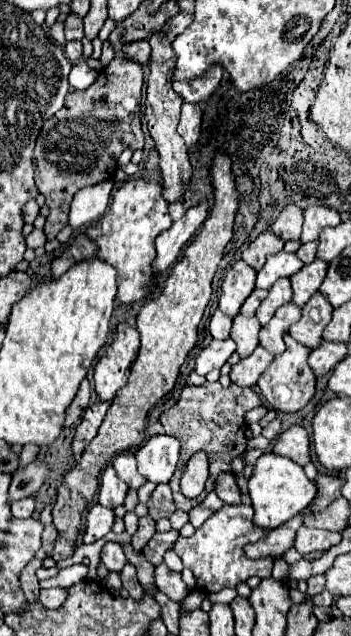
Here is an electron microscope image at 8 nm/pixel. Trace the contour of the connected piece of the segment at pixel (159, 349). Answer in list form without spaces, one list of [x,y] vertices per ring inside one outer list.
[[[217,151],[211,165],[211,187],[213,187],[213,207],[209,209],[207,219],[203,221],[199,233],[193,237],[183,257],[173,265],[171,275],[165,281],[161,293],[147,301],[137,313],[137,329],[141,333],[141,349],[131,367],[131,375],[125,387],[121,387],[111,401],[111,407],[99,427],[97,437],[87,445],[77,465],[63,477],[63,483],[57,489],[57,501],[53,505],[53,525],[59,531],[55,541],[55,549],[51,557],[55,561],[67,559],[73,555],[75,539],[79,535],[81,515],[91,505],[91,497],[95,497],[99,485],[101,469],[123,451],[137,451],[145,441],[145,417],[149,409],[173,389],[179,369],[187,357],[187,353],[197,343],[197,327],[203,317],[203,311],[211,297],[211,281],[217,271],[217,265],[223,257],[225,245],[233,235],[233,221],[239,207],[239,193],[235,185],[235,175],[231,171],[231,159]]]

